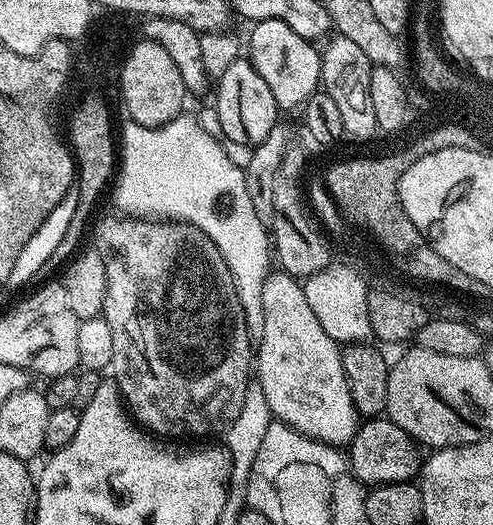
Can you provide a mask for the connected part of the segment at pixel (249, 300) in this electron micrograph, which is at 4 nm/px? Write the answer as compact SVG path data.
M188 115L171 119L157 129L145 129L141 125L125 123L119 129L119 172L112 186L113 201L124 214L138 219L172 219L177 223L193 225L208 235L215 247L219 247L223 259L227 259L227 267L231 267L231 275L240 293L250 334L259 335L265 322L263 289L271 272L271 233L259 219L259 215L255 215L255 207L251 207L245 171L235 167L235 163L227 159L224 144L214 137L195 118Z

